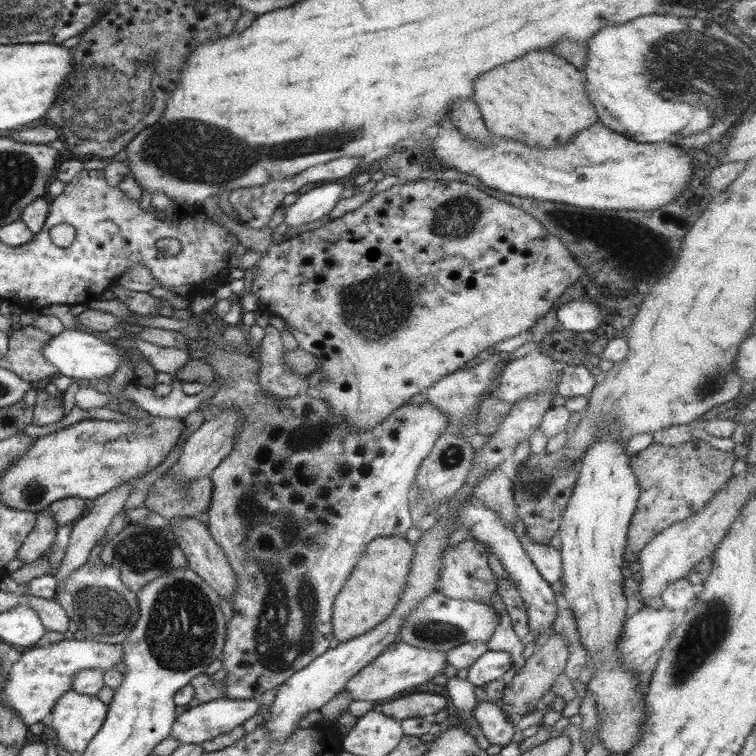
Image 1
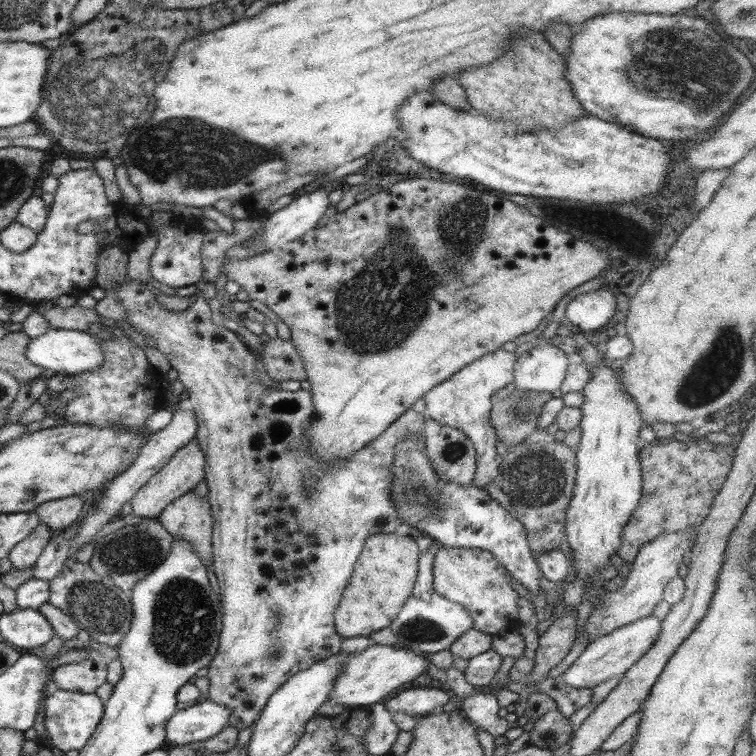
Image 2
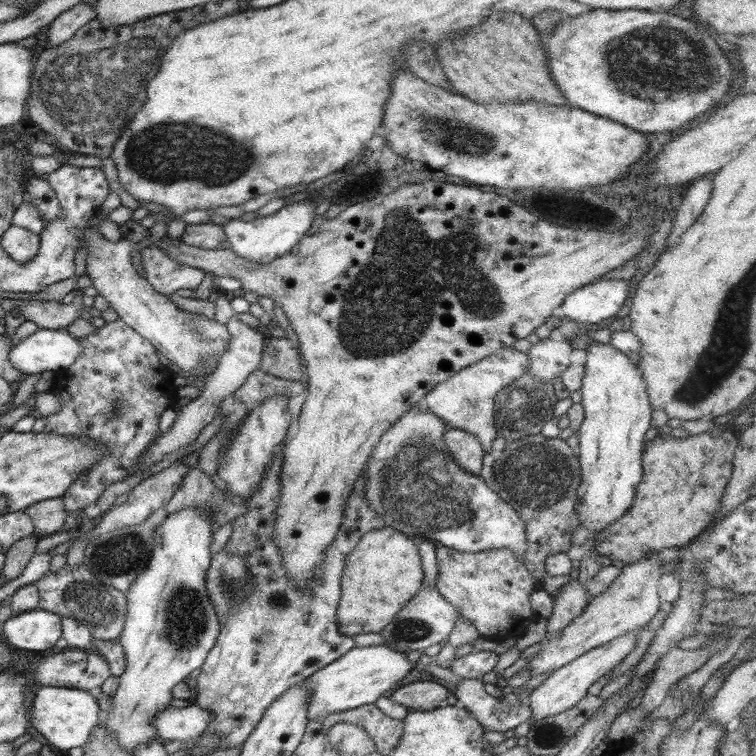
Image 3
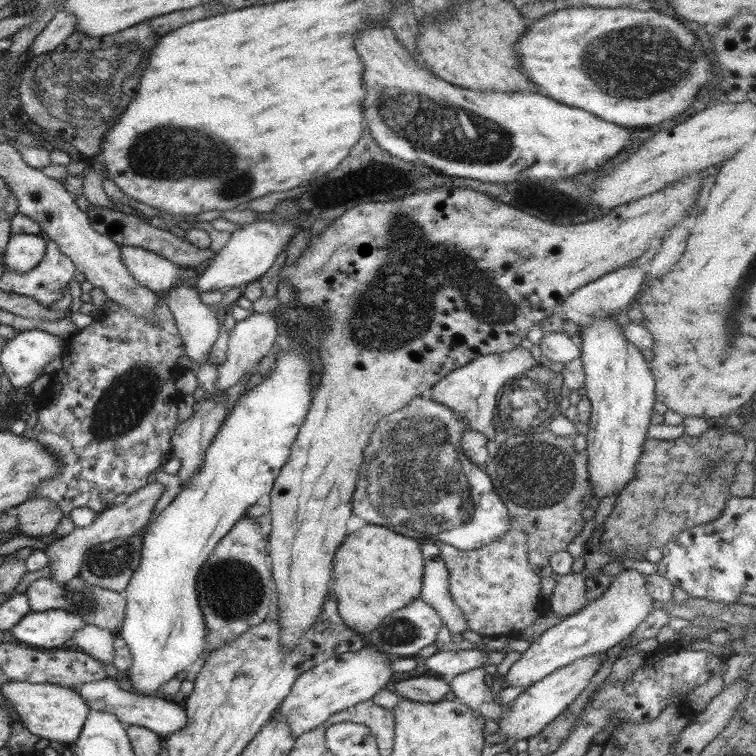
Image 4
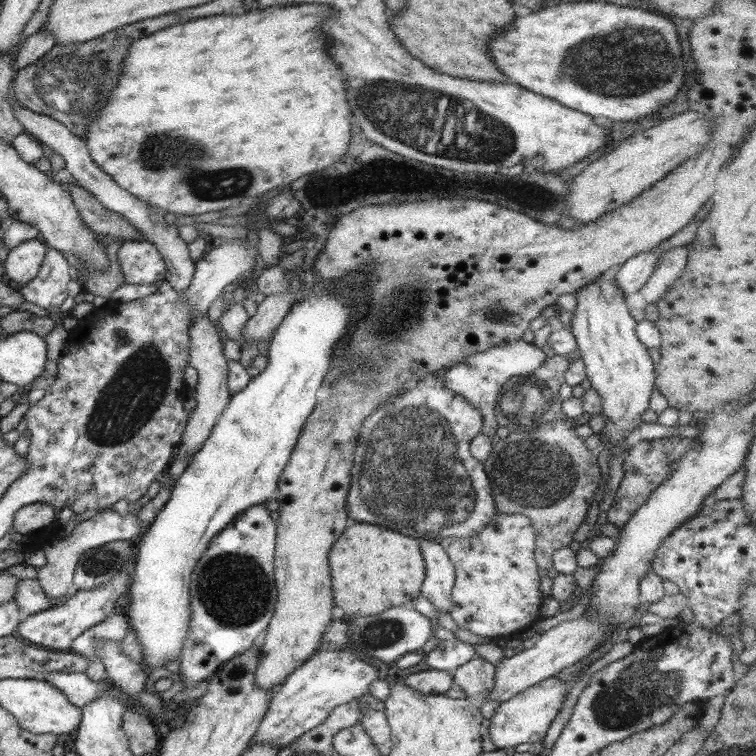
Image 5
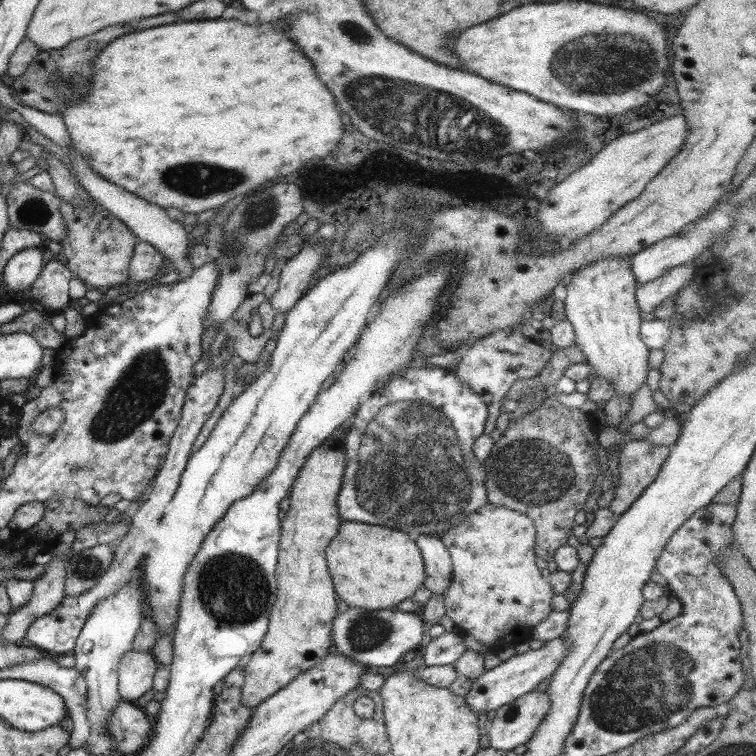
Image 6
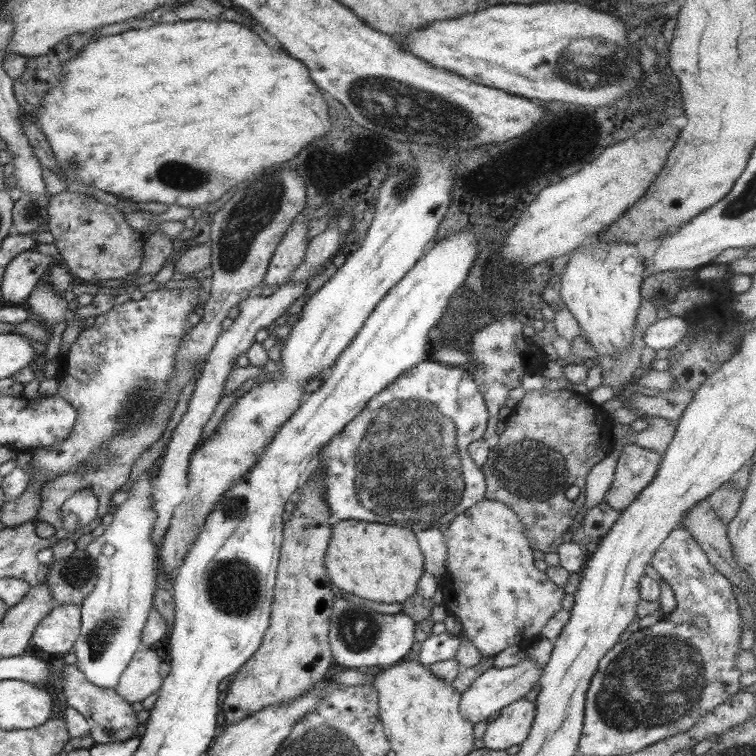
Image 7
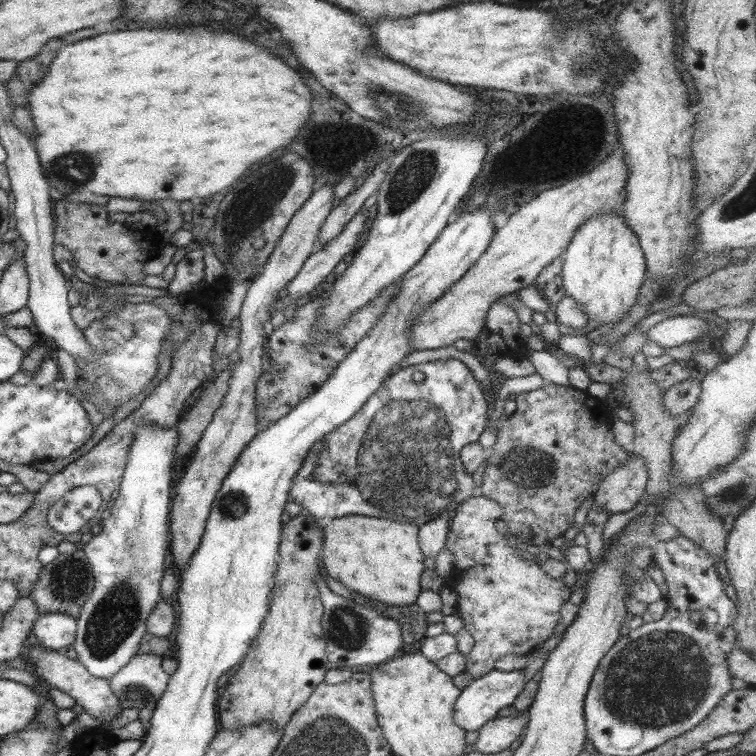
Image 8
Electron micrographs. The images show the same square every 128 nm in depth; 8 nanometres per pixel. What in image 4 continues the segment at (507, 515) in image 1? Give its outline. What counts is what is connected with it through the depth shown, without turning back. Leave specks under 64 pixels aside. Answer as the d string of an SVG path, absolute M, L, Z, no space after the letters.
M534 344L531 351L518 345L508 352L479 356L463 367L450 371L431 388L427 395L431 400L446 405L454 413L464 417L470 430L480 432L486 435L488 440L494 441L496 429L493 418L499 391L506 382L512 381L519 374L524 374L533 366L542 364L542 361L542 352L538 344Z

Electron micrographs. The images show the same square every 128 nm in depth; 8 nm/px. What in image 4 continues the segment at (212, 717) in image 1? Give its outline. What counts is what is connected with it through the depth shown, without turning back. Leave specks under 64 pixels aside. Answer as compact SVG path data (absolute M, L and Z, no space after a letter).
M112 678L89 683L78 683L73 690L88 702L88 708L91 710L110 712L120 720L122 725L148 728L158 736L167 737L174 732L179 732L185 728L187 722L188 714L186 714L185 707L177 705L172 700L168 701L166 698L136 695L136 693L120 689Z

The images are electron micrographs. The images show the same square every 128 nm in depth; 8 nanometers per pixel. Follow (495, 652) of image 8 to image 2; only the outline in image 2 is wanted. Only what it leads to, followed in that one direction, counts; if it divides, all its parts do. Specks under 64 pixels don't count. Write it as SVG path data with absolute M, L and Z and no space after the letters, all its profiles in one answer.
M442 547L436 551L433 562L433 588L435 592L466 608L473 621L473 629L486 635L503 631L516 632L519 595L512 588L512 575L492 553L480 548Z

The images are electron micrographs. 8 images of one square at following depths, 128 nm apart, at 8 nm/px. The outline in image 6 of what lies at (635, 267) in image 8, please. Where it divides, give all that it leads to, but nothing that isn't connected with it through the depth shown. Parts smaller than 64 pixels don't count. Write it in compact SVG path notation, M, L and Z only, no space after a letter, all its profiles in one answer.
M615 258L593 262L570 276L564 300L566 318L572 323L575 344L586 355L586 362L598 377L614 383L616 393L633 398L646 383L649 348L641 337L641 310L636 298L636 277L630 267L631 258Z

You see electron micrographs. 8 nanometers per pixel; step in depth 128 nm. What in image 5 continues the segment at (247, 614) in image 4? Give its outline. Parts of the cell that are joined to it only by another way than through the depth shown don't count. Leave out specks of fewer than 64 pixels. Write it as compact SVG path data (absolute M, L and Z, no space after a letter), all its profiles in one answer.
M266 502L252 505L237 518L232 524L220 531L210 541L206 554L194 571L190 584L189 604L189 632L179 656L180 678L186 688L194 688L196 684L204 682L219 672L222 666L232 661L234 657L245 654L259 641L264 631L269 626L275 612L277 602L277 587L275 584L274 552L276 544L276 522L270 517L266 509Z

